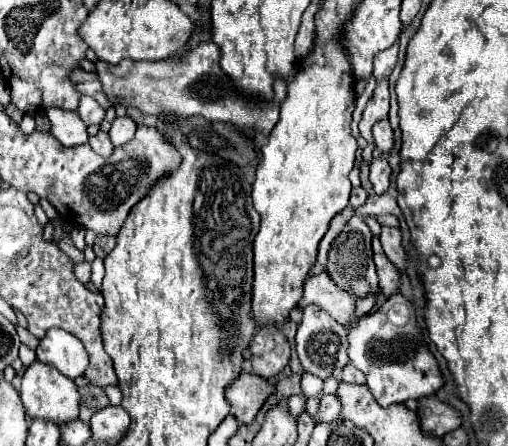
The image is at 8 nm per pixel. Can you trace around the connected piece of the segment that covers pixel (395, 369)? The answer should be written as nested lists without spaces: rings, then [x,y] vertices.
[[[400,293],[390,295],[376,313],[372,311],[344,327],[348,333],[348,359],[366,375],[366,385],[378,405],[388,407],[406,399],[422,399],[434,395],[444,385],[438,363],[416,323],[414,307]]]

